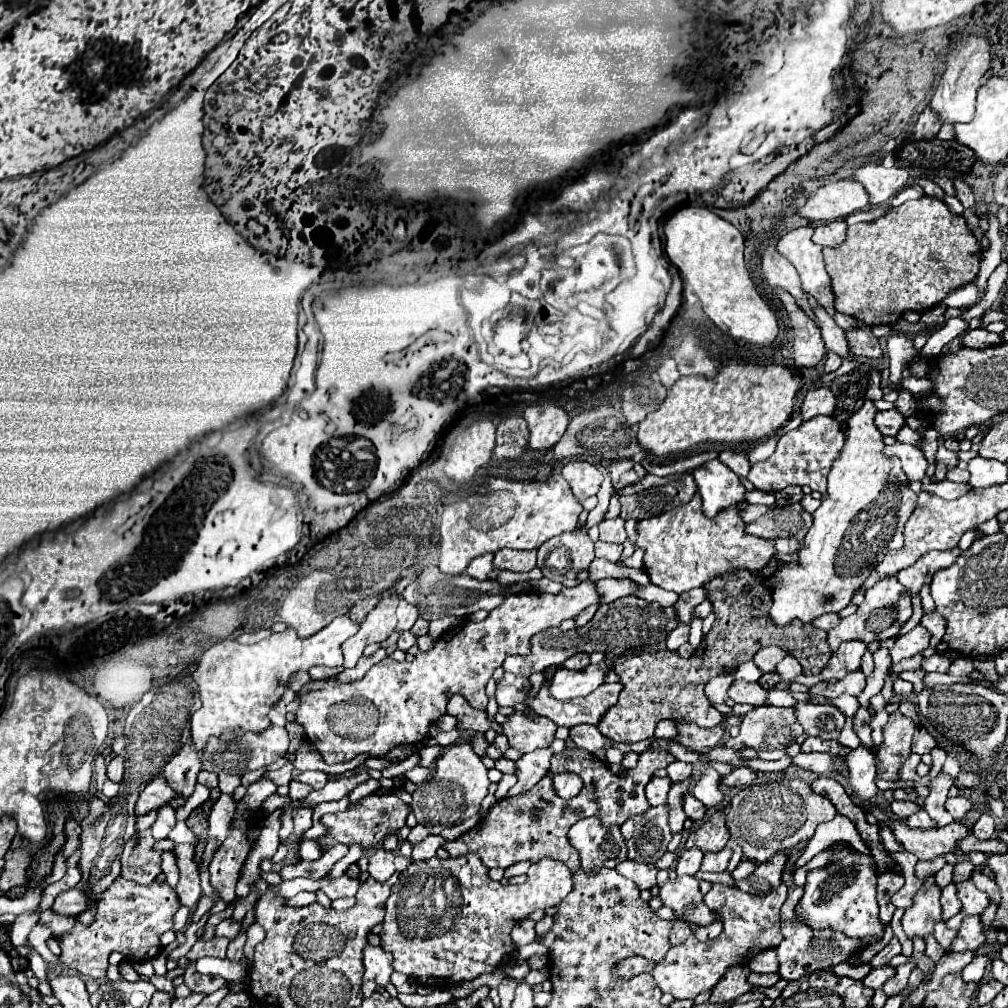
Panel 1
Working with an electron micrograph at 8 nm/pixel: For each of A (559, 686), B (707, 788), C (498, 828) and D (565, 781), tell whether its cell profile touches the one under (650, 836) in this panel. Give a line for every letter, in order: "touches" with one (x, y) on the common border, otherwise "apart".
A: apart
B: apart
C: touches (635, 815)
D: apart

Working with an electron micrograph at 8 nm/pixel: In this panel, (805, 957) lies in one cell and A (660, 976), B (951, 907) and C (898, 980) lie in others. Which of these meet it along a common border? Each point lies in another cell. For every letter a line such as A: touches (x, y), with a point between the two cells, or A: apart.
A: touches (779, 914)
B: apart
C: apart

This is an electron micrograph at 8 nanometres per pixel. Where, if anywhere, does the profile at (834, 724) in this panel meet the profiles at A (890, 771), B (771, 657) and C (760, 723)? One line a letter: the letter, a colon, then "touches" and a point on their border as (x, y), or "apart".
A: apart
B: apart
C: touches (796, 719)

